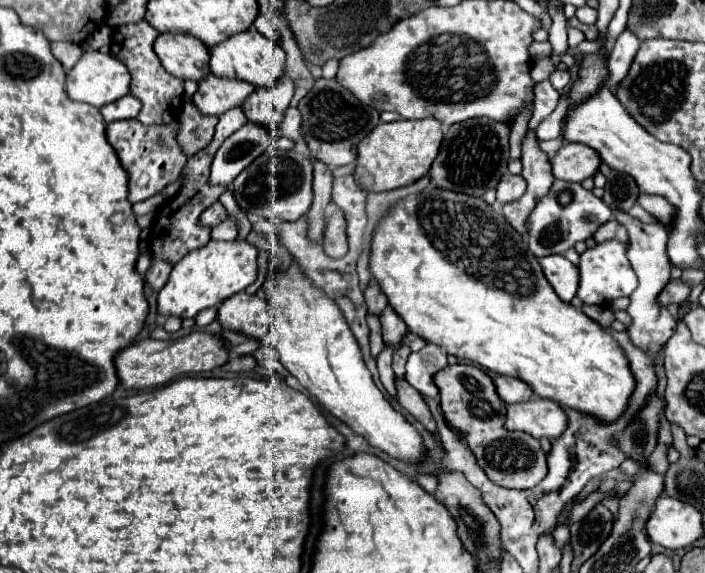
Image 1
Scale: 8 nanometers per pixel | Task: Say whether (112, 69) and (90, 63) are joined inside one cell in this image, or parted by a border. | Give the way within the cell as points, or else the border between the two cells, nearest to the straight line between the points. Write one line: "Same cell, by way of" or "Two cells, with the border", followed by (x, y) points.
Same cell, by way of (91, 64)

